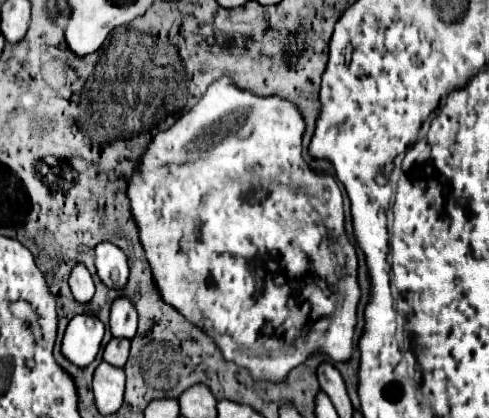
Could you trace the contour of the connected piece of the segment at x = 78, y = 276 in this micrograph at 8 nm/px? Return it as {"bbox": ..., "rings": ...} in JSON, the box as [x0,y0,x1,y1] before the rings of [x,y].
{"bbox":[70,266,94,304],"rings":[[[76,266],[72,276],[70,276],[70,288],[74,294],[74,300],[80,304],[86,304],[92,300],[94,296],[94,282],[90,278],[90,272],[86,270],[86,266]]]}

